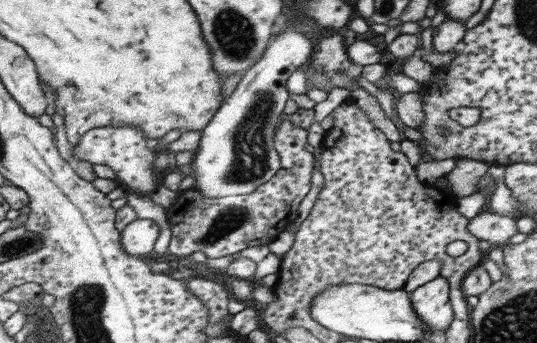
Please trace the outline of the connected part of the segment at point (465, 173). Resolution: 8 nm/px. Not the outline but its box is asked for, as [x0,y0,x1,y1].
[445,158,488,197]

